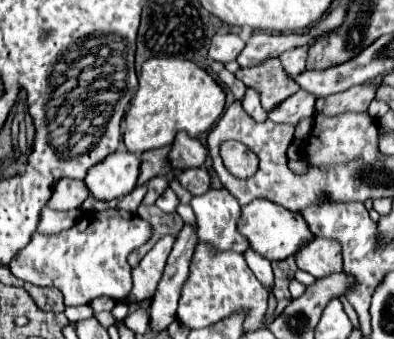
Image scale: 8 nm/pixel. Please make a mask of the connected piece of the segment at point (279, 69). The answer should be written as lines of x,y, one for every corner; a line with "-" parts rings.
266,59
264,63
256,67
240,67
236,71
236,77
246,85
260,91
262,107
270,111
274,103
282,103
282,99
288,99
298,91
298,83
284,71
280,59

